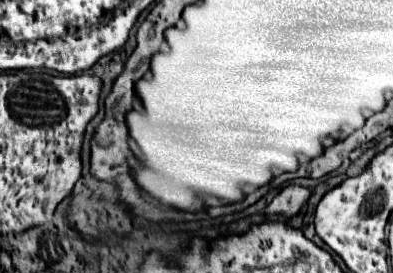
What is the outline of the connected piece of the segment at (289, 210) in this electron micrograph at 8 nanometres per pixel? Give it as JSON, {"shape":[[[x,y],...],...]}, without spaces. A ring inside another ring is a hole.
{"shape":[[[287,185],[285,189],[281,189],[277,193],[277,197],[267,205],[265,213],[267,215],[273,215],[273,213],[283,213],[287,217],[295,215],[301,205],[309,199],[309,189],[305,187],[299,187],[299,185]]]}

